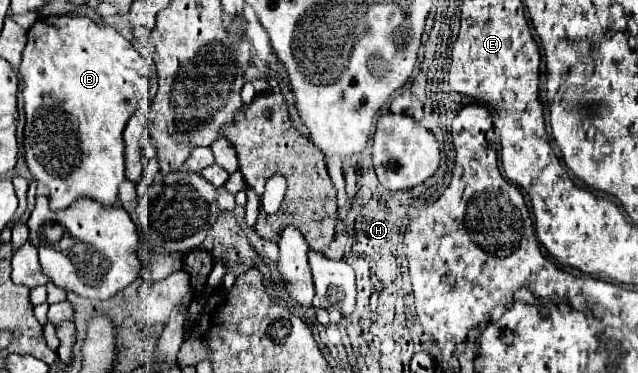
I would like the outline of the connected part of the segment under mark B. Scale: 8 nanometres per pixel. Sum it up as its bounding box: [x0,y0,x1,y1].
[20,17,150,211]

